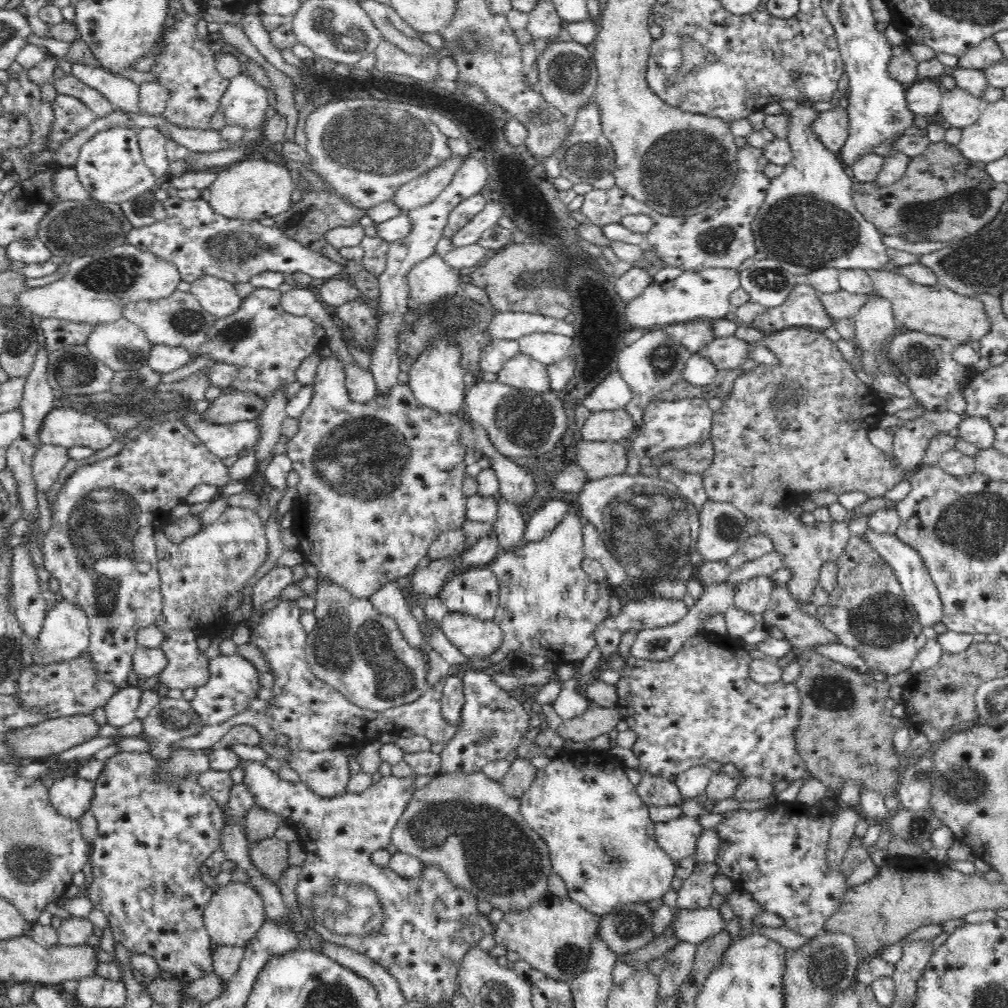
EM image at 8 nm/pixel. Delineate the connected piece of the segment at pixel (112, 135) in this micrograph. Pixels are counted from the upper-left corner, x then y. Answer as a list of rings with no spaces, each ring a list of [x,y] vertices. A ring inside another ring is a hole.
[[[108,128],[81,146],[78,160],[73,165],[77,178],[98,203],[118,204],[147,194],[156,185],[154,173],[145,164],[137,131],[131,128]]]

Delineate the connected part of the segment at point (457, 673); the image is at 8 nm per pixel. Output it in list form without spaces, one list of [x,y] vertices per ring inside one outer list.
[[[468,659],[467,662],[456,668],[452,675],[445,679],[442,698],[442,719],[456,725],[461,720],[461,712],[463,710],[464,699],[464,674],[468,671],[476,671],[481,669],[484,661],[480,659]]]

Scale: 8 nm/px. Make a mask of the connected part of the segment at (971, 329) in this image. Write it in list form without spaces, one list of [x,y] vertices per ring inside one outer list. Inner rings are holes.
[[[869,269],[866,273],[872,279],[874,291],[889,300],[894,319],[900,328],[945,336],[956,344],[966,343],[969,340],[979,341],[992,328],[984,304],[976,297],[962,296],[961,293],[940,286],[938,283],[932,286],[914,284],[902,274],[892,274],[885,270]]]

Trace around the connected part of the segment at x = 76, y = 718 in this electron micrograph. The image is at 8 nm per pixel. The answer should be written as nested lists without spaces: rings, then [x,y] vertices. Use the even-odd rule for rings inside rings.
[[[90,714],[66,716],[49,719],[47,722],[34,727],[25,727],[24,729],[11,731],[6,736],[6,743],[10,745],[14,756],[19,758],[30,757],[36,760],[55,754],[62,754],[64,750],[78,746],[78,744],[83,742],[88,742],[92,738],[97,738],[100,734],[100,729],[102,729],[102,726]]]

